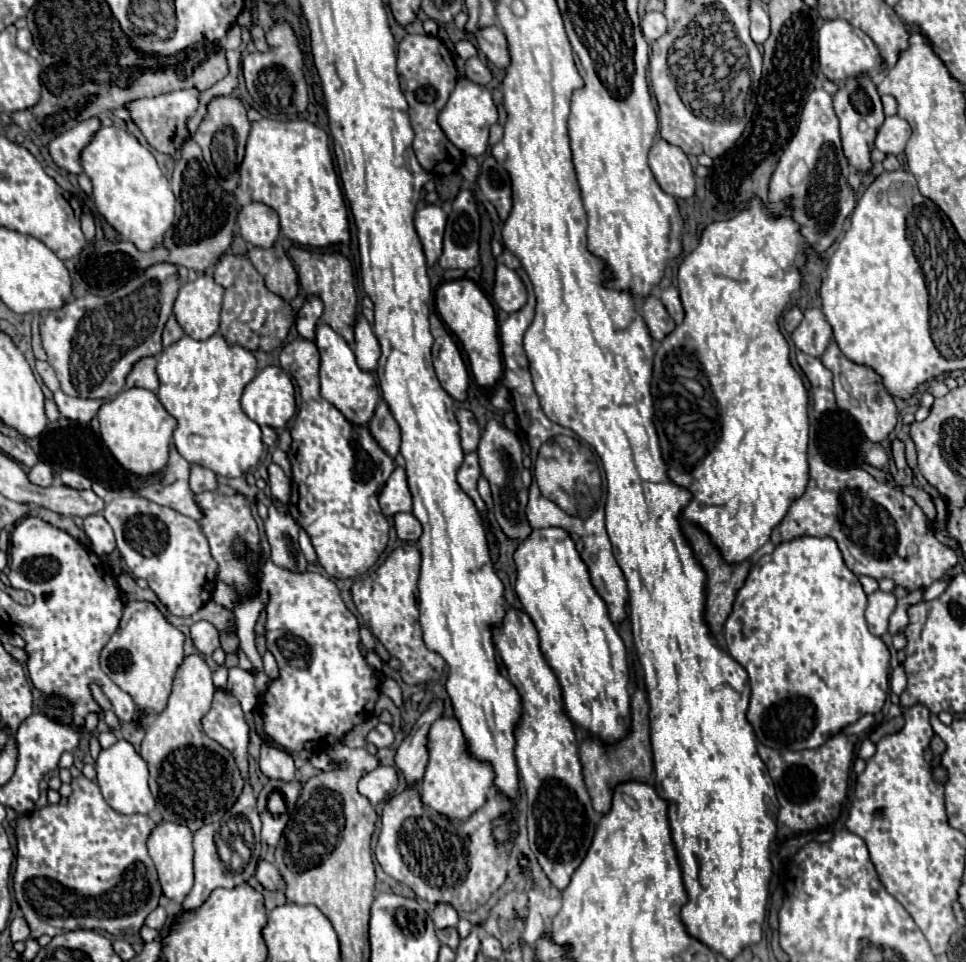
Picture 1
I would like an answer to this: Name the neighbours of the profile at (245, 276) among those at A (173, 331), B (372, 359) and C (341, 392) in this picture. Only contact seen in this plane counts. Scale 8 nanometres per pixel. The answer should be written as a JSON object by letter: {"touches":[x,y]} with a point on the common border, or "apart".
{"A":"apart","B":"apart","C":"apart"}

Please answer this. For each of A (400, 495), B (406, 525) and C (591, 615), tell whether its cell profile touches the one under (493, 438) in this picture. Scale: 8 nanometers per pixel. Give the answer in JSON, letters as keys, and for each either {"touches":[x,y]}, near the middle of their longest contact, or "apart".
{"A":"apart","B":"apart","C":{"touches":[526,537]}}

